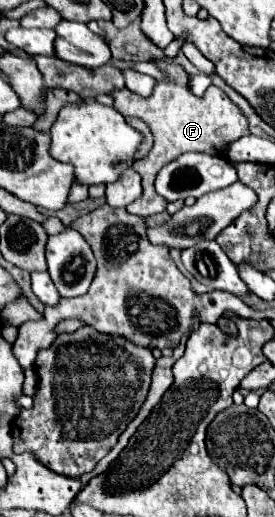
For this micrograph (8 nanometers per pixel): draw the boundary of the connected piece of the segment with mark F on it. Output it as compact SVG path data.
M153 60L153 62L165 74L165 78L155 80L155 88L151 96L143 98L127 88L113 92L115 98L113 106L127 118L143 120L153 134L153 148L143 160L137 160L133 164L135 172L139 172L143 178L143 194L141 198L137 198L127 206L127 212L139 216L153 216L167 208L163 196L155 192L155 176L159 174L159 168L163 168L163 164L169 164L169 160L177 160L185 152L221 156L227 152L231 142L249 134L247 116L231 102L231 98L221 88L209 86L203 96L195 96L189 86L191 76L185 72L183 66L177 66L175 62L167 62L167 60Z

